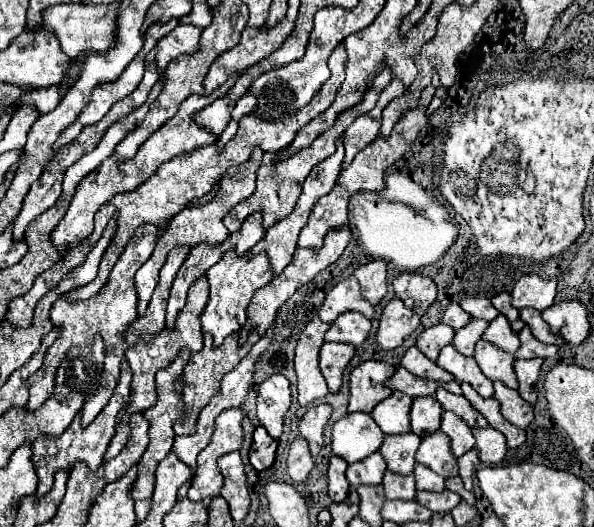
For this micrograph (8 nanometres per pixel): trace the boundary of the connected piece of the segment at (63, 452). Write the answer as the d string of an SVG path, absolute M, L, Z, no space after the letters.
M123 360L123 366L121 366L121 378L119 378L119 384L109 400L109 404L101 410L101 414L93 420L91 426L87 428L81 428L79 426L79 416L75 416L75 420L69 424L69 428L63 432L63 436L59 436L57 440L35 440L35 444L31 444L31 450L33 450L33 468L35 468L35 474L39 478L39 484L37 484L37 494L35 496L43 496L51 490L53 486L53 478L55 478L55 472L67 468L71 470L77 462L83 462L87 464L87 468L91 468L91 472L97 472L99 464L103 462L103 456L105 456L105 450L109 446L109 440L113 438L115 434L115 418L117 418L117 412L125 406L127 398L129 398L129 384L131 384L131 370L129 370L129 364L127 360Z

